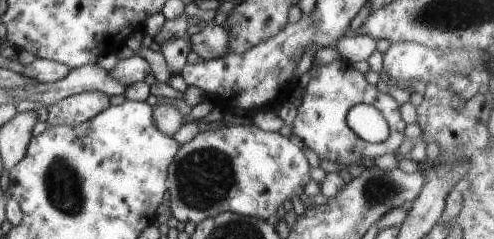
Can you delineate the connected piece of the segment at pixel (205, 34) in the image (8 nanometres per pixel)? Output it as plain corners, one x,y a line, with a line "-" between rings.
210,24
206,27
201,27
198,34
189,37
192,51
202,61
218,59
227,52
225,44
228,43
228,34
221,25

